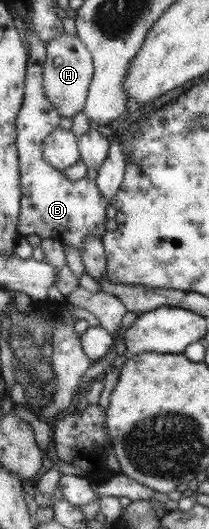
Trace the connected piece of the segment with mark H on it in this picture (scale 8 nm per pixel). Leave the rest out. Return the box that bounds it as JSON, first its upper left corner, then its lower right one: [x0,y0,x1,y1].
[42,31,94,118]

